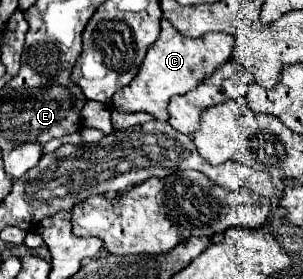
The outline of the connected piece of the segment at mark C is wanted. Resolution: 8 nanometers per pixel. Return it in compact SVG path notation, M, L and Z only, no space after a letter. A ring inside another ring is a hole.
M164 18L160 36L154 42L154 46L148 50L140 72L128 86L124 86L124 90L118 90L112 96L110 108L118 112L148 112L154 120L166 122L170 98L186 94L198 84L202 84L206 76L210 78L218 66L228 62L232 44L234 44L234 38L230 34L220 34L220 32L208 32L204 38L196 38L196 40L184 38Z

